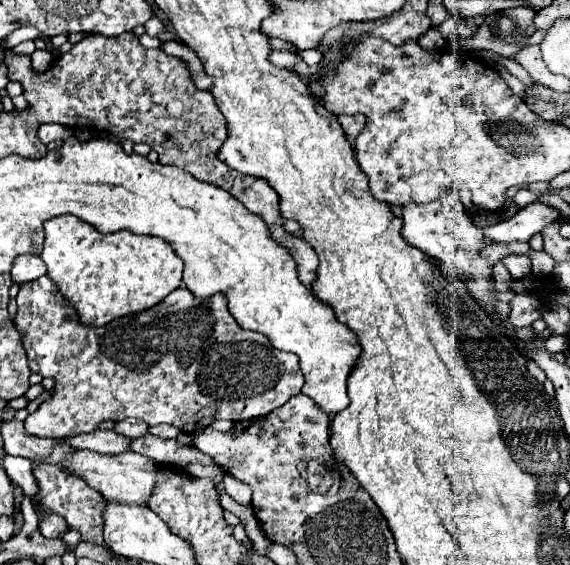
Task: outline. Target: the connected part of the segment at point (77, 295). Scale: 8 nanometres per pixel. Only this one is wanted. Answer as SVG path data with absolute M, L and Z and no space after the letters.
M74 215L44 221L44 231L46 239L40 257L48 267L48 277L60 287L86 325L100 327L112 319L142 313L158 305L182 283L184 263L164 239L130 231L102 235Z

